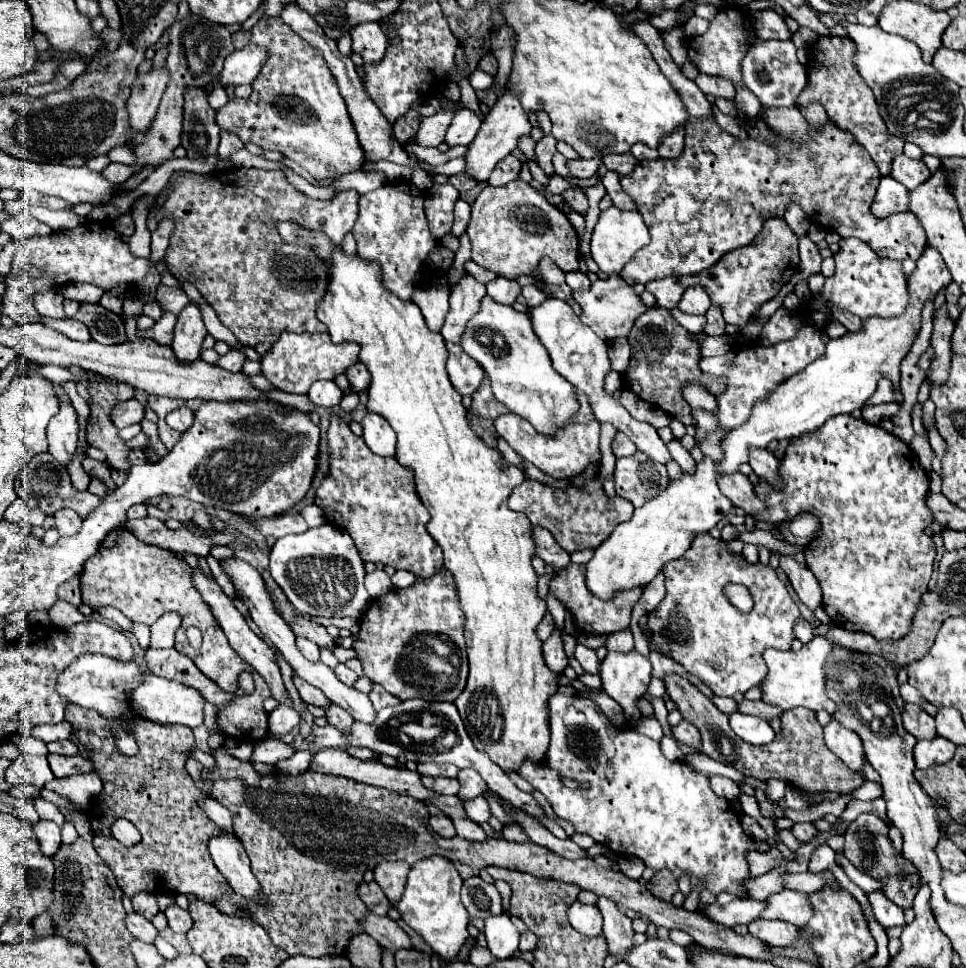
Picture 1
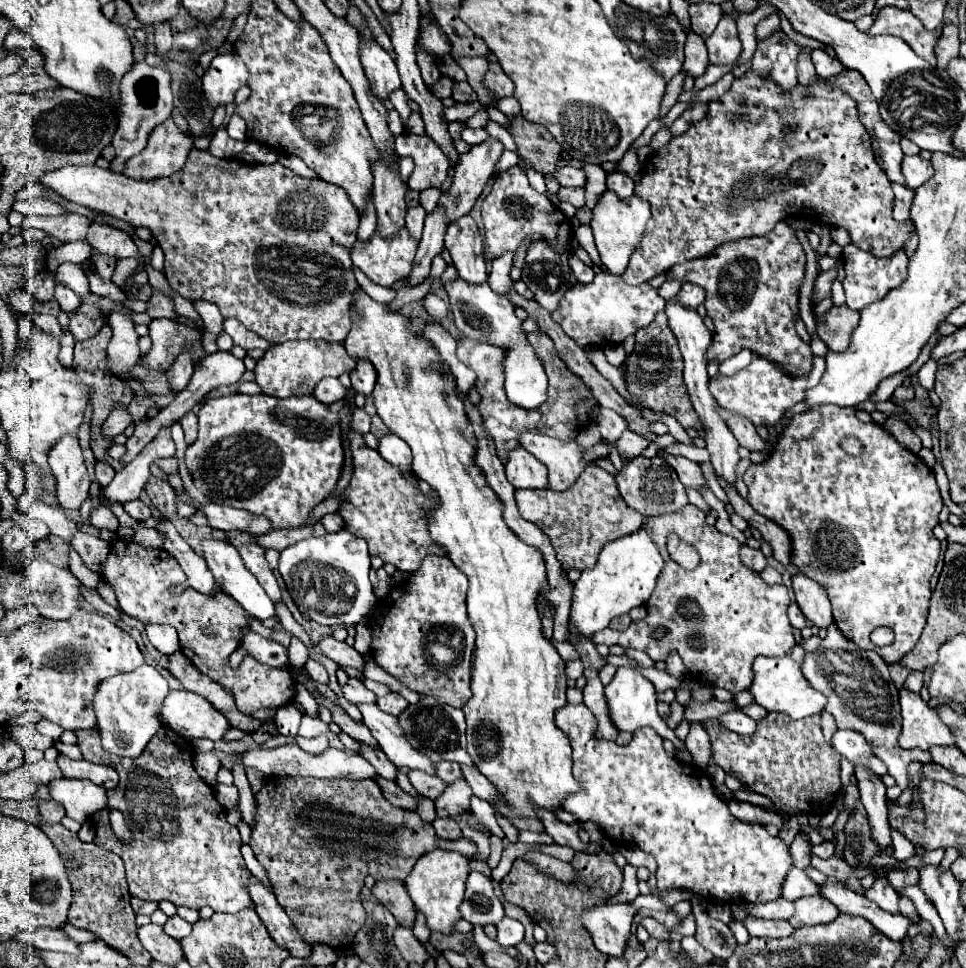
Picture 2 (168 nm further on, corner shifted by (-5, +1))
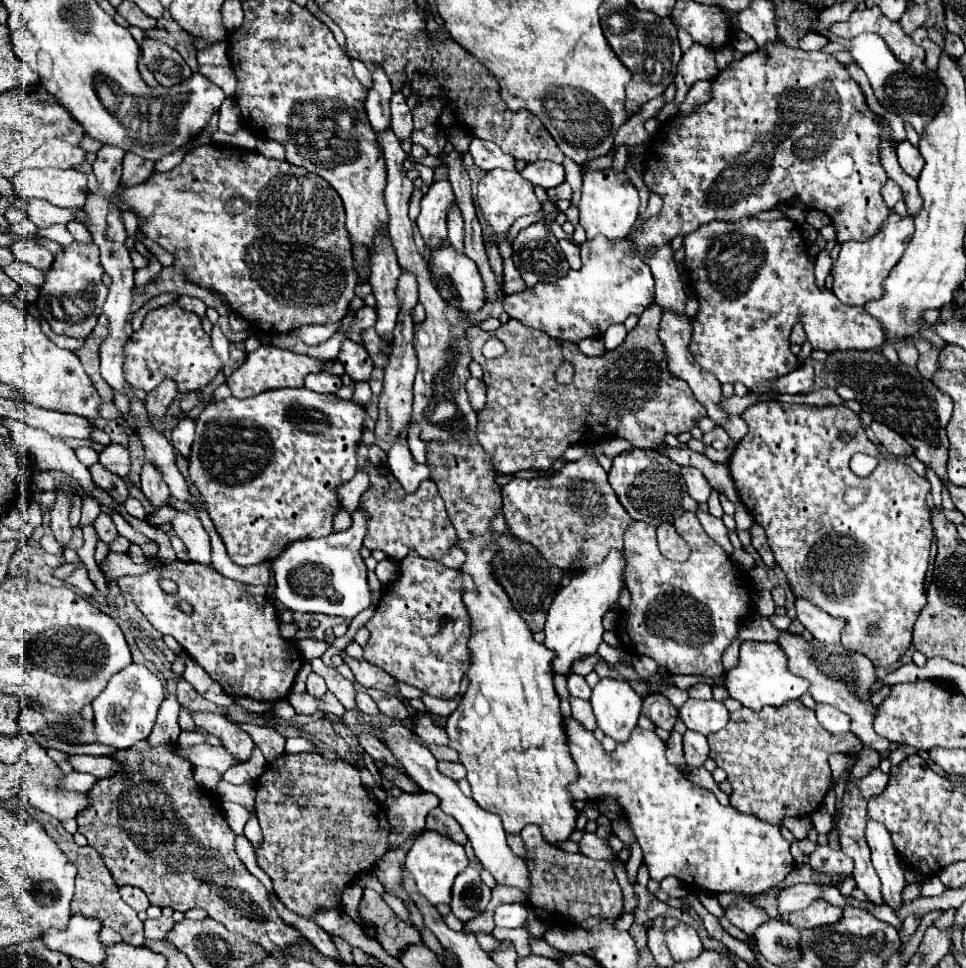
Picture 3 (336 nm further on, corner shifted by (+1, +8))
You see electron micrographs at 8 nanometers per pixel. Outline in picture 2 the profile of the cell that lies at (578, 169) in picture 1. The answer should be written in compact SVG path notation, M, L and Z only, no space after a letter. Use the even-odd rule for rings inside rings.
M565 166L561 170L555 172L557 180L561 186L569 186L569 188L575 188L575 186L585 186L587 184L587 176L581 168L573 168L573 166Z

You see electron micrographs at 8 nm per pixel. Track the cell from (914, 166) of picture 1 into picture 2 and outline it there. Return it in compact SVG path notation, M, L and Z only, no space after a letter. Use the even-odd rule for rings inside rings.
M905 156L901 170L903 170L905 182L911 190L917 190L921 184L931 180L931 176L933 176L931 162L923 160L921 156Z

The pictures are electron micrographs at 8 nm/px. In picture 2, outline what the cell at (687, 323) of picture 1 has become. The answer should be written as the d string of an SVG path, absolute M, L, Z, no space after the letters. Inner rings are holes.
M601 272L591 284L573 284L565 292L563 304L559 304L559 308L551 316L555 322L561 324L567 336L577 340L579 346L593 344L599 348L607 348L613 342L621 344L627 336L633 336L637 330L649 326L655 314L665 310L665 304L667 302L649 284L629 286L621 280L621 276Z

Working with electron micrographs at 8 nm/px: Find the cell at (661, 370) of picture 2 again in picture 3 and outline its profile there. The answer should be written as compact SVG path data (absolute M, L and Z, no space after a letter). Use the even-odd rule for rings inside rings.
M651 303L645 313L641 313L641 319L633 331L627 333L627 339L613 351L605 351L599 357L587 357L579 351L575 343L561 343L553 341L545 333L537 333L533 329L525 329L519 321L507 321L497 331L487 333L479 327L469 329L469 341L471 341L471 353L473 361L477 361L483 371L483 383L487 385L487 403L477 413L477 439L483 445L483 449L493 457L495 469L503 475L513 475L521 469L549 469L561 451L565 451L573 443L589 443L591 439L613 435L617 439L629 441L633 447L645 447L645 449L659 449L665 445L665 435L673 433L679 435L683 431L691 431L697 427L699 419L705 417L705 407L693 397L693 391L683 381L677 381L669 377L669 371L665 369L665 355L661 351L661 341L657 337L661 321L661 307L657 303ZM495 335L503 345L505 353L495 359L485 359L481 353L483 343ZM561 361L569 361L575 367L575 377L571 385L557 385L555 371L561 365Z

